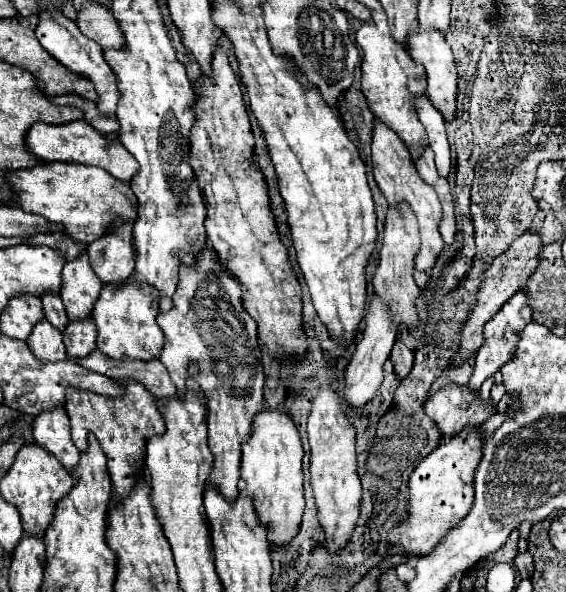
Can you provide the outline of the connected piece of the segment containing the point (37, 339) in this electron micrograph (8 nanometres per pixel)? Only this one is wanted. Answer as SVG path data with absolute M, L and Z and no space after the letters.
M42 319L36 323L28 337L28 345L32 353L36 353L42 361L60 361L66 359L66 347L62 341L62 331L50 325L50 321Z

